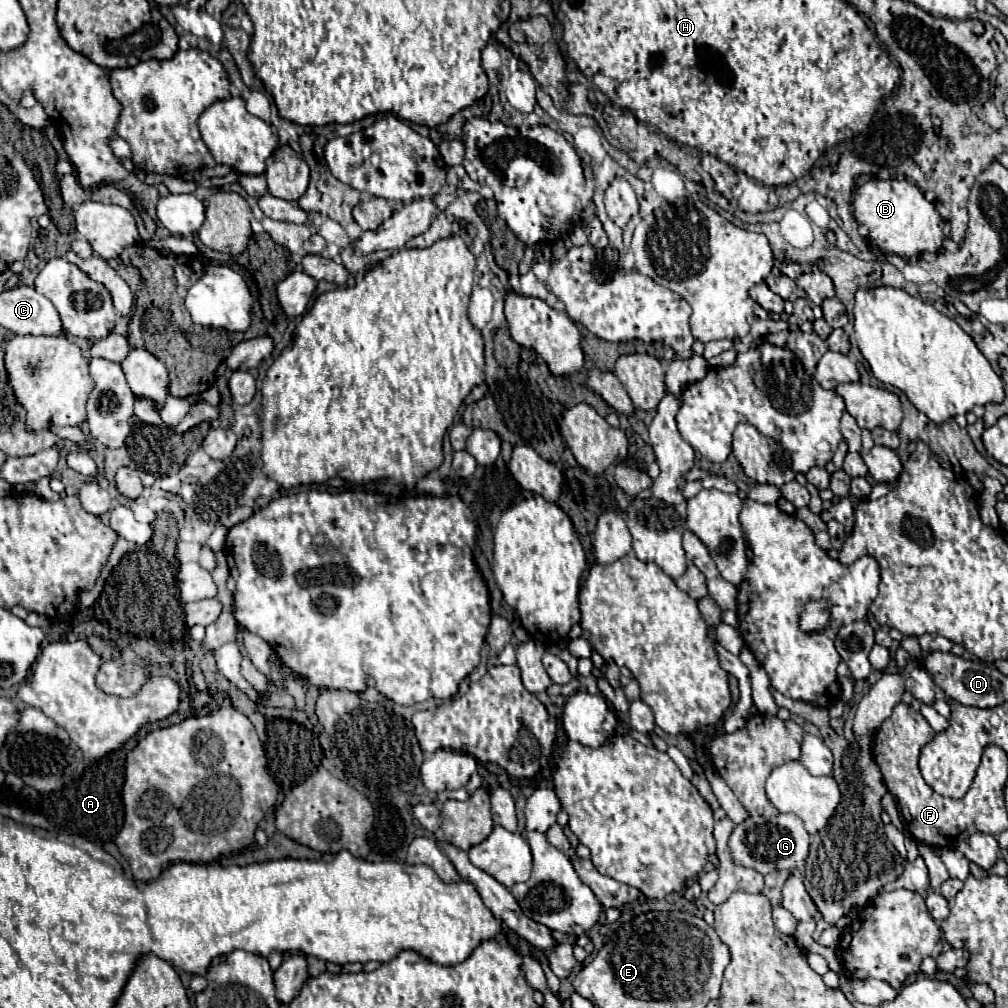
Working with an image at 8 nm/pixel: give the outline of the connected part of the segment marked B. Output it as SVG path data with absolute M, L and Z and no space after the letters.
M871 179L855 191L853 199L853 217L869 229L869 239L883 251L895 253L903 259L921 255L925 251L937 253L943 245L941 215L935 209L935 203L927 201L925 195L913 183L905 179Z

